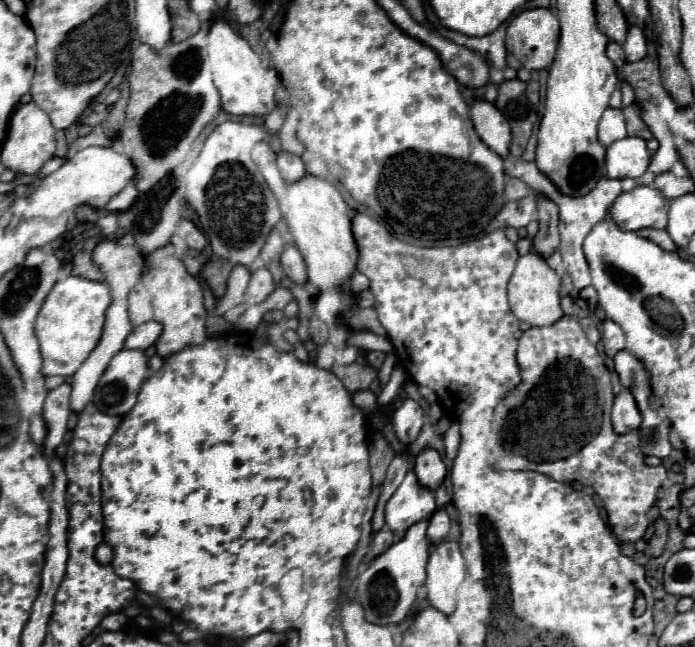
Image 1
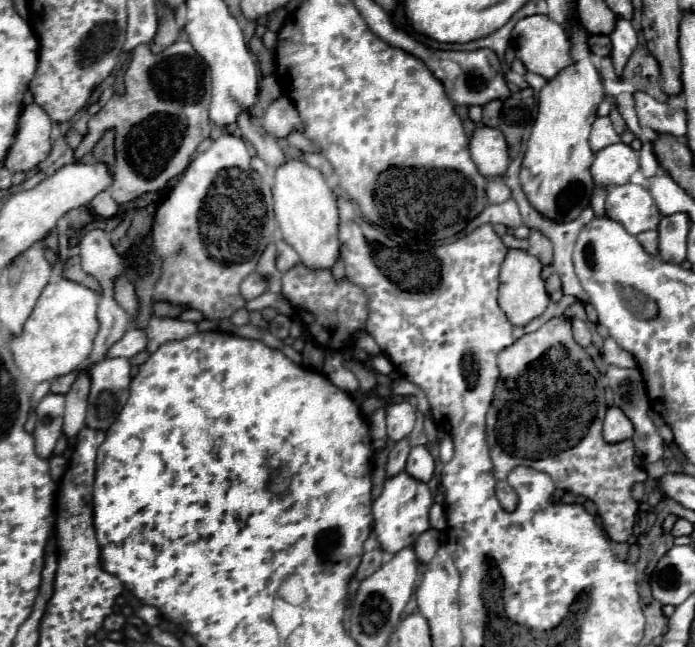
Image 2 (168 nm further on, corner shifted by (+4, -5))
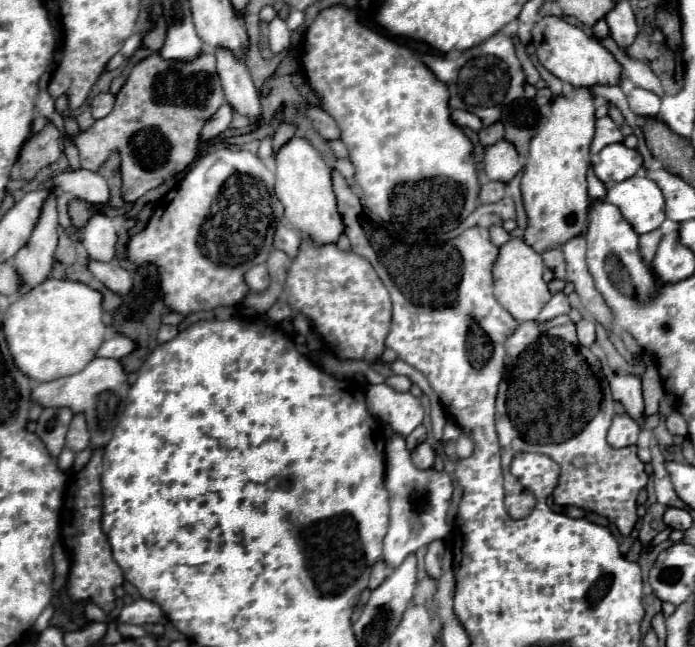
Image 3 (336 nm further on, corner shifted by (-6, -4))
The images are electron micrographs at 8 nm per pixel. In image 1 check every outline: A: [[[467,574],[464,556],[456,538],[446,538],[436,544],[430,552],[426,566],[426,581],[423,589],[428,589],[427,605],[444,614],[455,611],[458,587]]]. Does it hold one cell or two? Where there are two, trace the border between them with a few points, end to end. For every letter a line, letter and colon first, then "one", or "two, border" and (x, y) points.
A: one

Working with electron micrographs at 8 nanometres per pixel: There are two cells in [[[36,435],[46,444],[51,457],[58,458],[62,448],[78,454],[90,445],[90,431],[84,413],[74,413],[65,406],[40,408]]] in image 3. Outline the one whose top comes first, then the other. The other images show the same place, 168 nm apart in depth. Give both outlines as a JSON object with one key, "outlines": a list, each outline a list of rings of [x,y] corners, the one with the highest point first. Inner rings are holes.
{"outlines":[[[[65,406],[40,408],[35,432],[46,444],[51,457],[58,458],[62,448],[65,448],[66,435],[74,415],[73,410]]],[[[75,413],[66,435],[65,448],[71,449],[73,453],[78,454],[90,445],[90,438],[91,435],[84,413]]]]}

